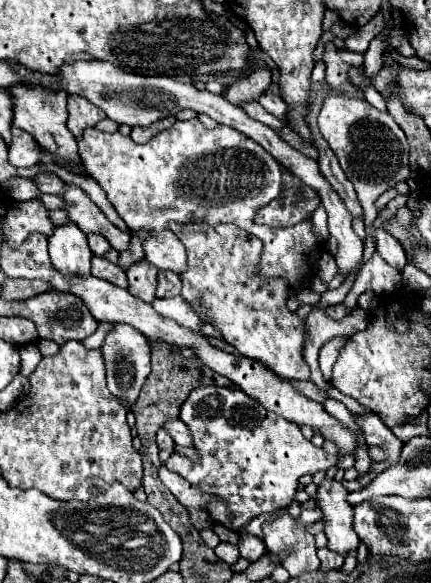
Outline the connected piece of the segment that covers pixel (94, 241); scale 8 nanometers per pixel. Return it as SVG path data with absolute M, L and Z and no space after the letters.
M94 232L88 234L88 246L90 246L90 250L92 250L96 256L102 256L102 254L106 254L106 252L110 250L110 242L108 242L104 236L94 234Z

